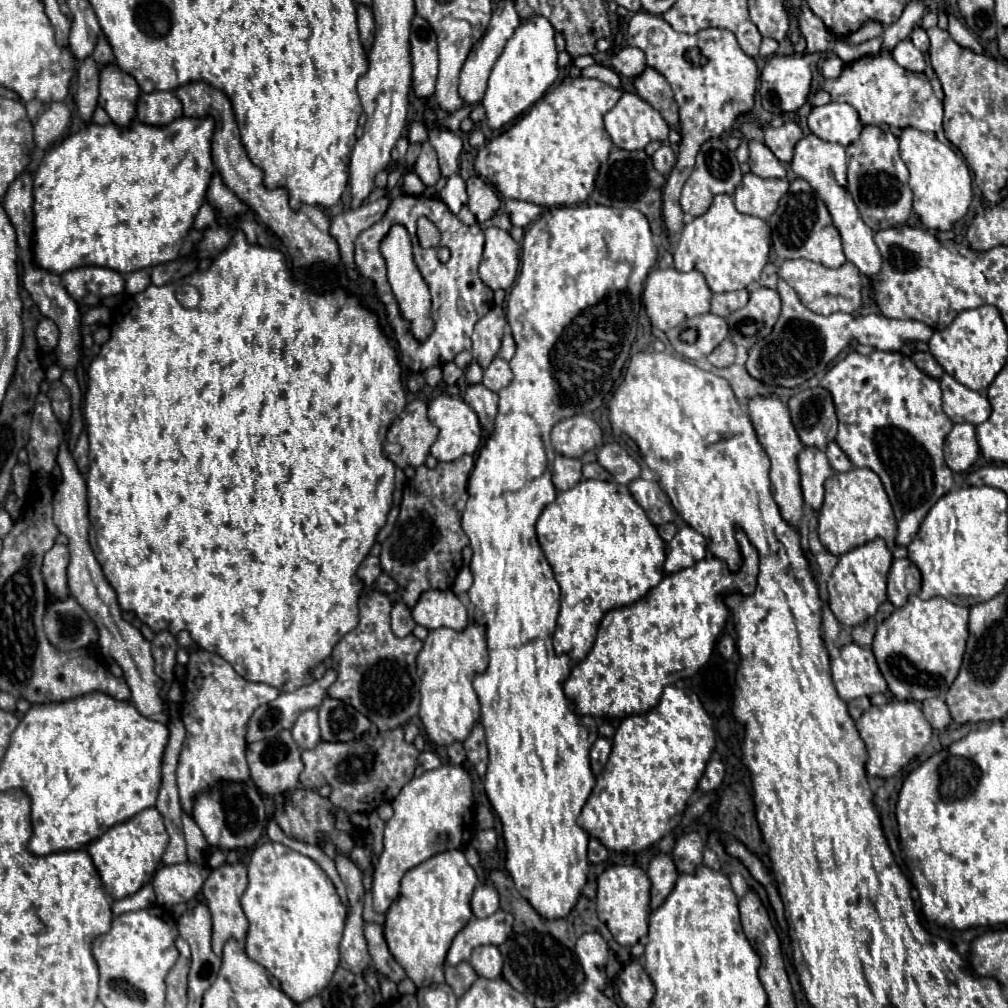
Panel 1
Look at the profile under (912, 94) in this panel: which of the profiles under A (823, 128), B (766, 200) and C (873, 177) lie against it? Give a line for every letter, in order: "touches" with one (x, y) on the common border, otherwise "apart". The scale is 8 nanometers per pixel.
A: touches (853, 107)
B: apart
C: touches (871, 124)

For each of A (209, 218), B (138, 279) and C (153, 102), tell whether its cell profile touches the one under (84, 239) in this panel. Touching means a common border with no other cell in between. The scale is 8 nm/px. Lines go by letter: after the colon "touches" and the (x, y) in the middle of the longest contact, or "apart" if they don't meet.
A: touches (196, 213)
B: touches (136, 270)
C: touches (157, 126)

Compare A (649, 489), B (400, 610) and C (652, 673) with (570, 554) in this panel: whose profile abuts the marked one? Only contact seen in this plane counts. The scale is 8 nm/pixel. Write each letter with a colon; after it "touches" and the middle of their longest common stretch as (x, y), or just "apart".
A: touches (641, 507)
B: apart
C: touches (615, 608)

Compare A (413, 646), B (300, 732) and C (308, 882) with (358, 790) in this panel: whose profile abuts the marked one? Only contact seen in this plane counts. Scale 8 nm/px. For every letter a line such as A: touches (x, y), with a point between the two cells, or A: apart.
A: touches (391, 729)
B: touches (312, 748)
C: apart

